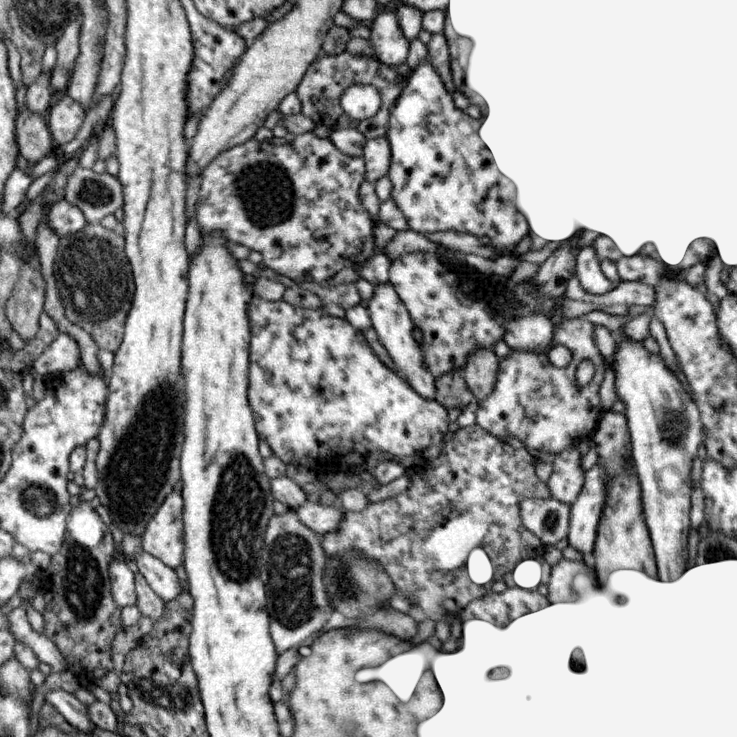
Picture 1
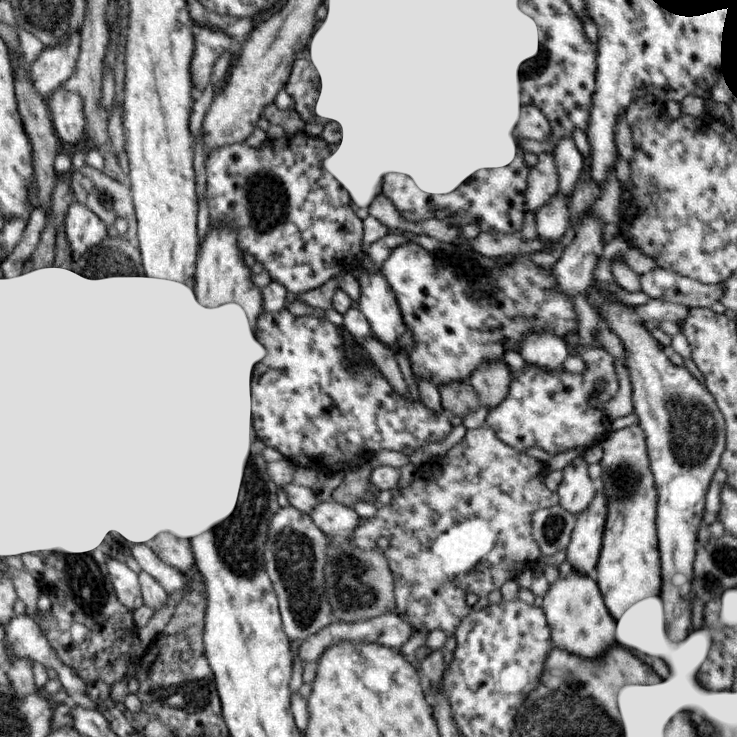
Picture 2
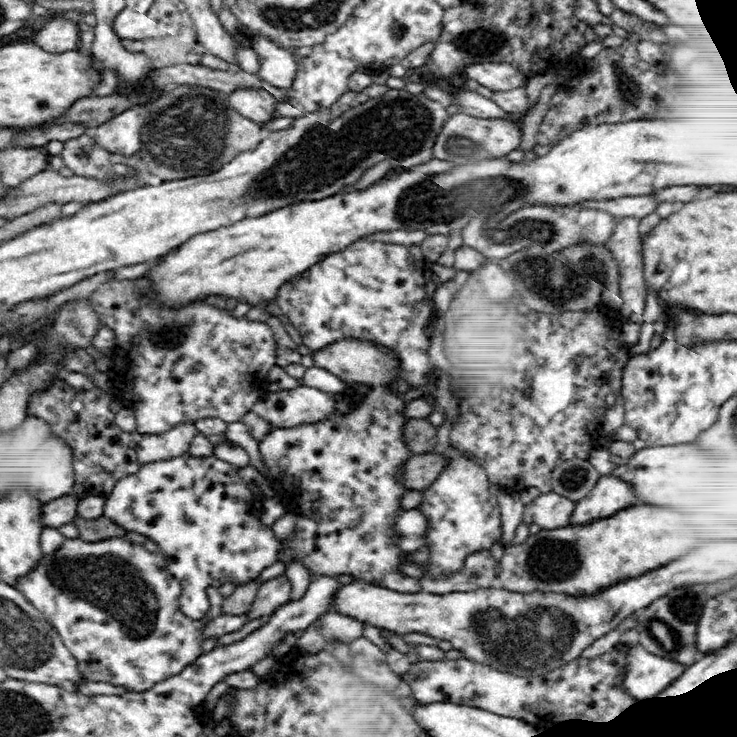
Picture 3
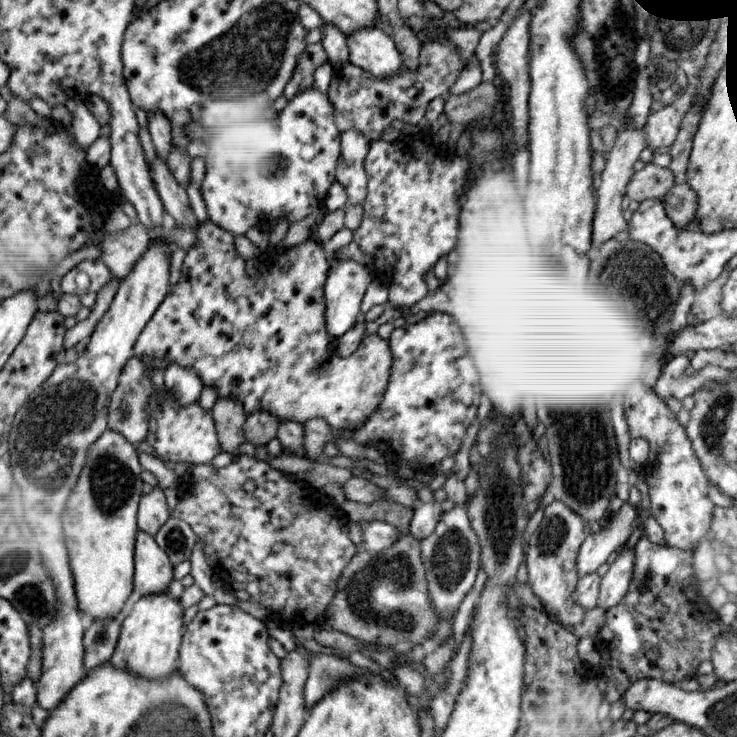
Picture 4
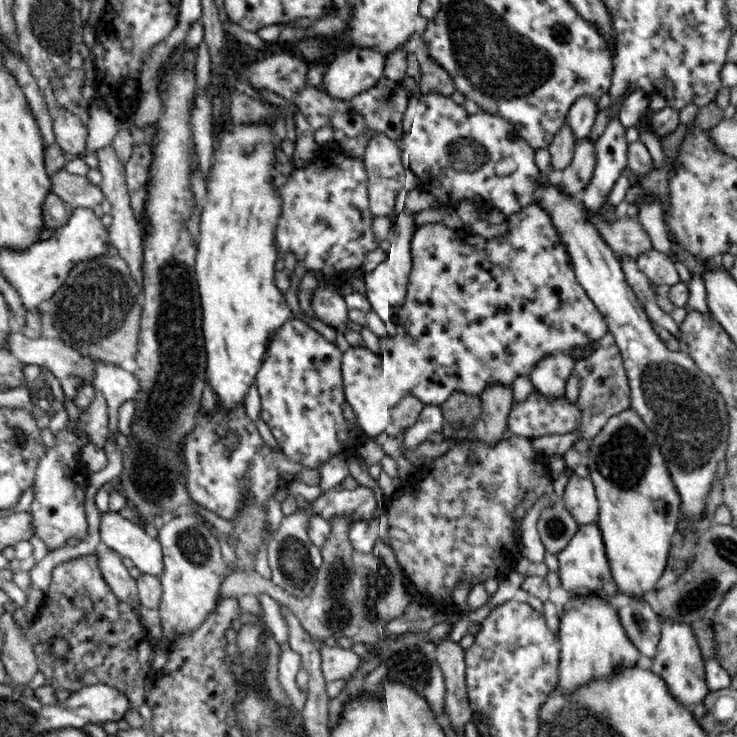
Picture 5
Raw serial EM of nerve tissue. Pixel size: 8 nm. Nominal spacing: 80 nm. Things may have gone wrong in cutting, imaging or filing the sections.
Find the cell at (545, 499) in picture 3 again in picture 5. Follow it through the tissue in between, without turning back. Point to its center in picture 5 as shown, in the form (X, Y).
(580, 498)

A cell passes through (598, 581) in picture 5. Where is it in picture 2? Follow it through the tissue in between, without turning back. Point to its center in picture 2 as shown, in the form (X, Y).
(584, 547)

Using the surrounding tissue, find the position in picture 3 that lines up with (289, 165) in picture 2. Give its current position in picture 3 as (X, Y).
(140, 364)

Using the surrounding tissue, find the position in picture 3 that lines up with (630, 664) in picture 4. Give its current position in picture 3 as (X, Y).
(564, 37)

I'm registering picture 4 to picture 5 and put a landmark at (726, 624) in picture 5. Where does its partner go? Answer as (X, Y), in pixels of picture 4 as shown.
(14, 635)

